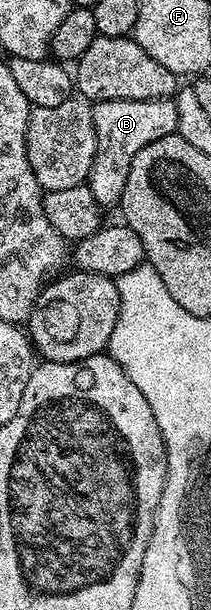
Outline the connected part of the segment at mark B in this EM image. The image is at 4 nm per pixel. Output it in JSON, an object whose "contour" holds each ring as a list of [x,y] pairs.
{"contour":[[[169,98],[160,100],[108,100],[93,103],[96,144],[88,185],[102,208],[117,207],[124,196],[124,184],[132,164],[132,156],[152,140],[175,133],[178,129],[176,104]]]}

